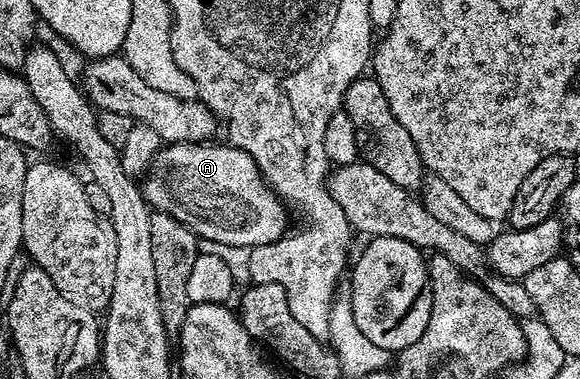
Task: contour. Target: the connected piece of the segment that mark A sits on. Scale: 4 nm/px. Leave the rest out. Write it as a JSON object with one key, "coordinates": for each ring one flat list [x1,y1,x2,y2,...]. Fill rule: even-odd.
{"coordinates":[[168,143,154,158,153,172,165,174,170,183,175,180,175,188,183,188,183,196,187,192,195,192,195,196,223,196,227,188,243,200,243,204,251,204,259,216,263,216,263,240,266,244,280,240,288,231,287,212,283,204,270,192,268,181,265,179,255,160,243,149,232,146,230,143]]}

